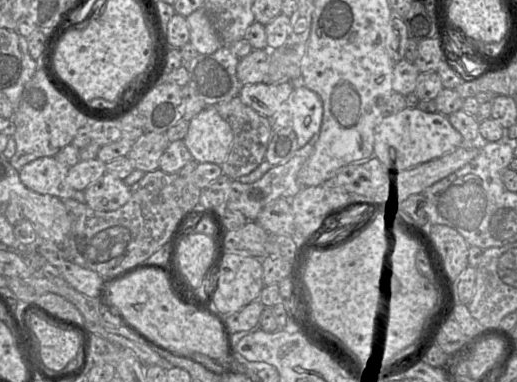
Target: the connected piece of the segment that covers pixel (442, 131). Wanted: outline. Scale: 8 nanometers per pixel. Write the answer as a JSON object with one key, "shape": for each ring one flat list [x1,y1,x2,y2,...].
{"shape":[[405,108,394,115,385,116,376,127,373,156,387,172,402,172,439,158,463,144,462,135,451,125,448,116]]}

